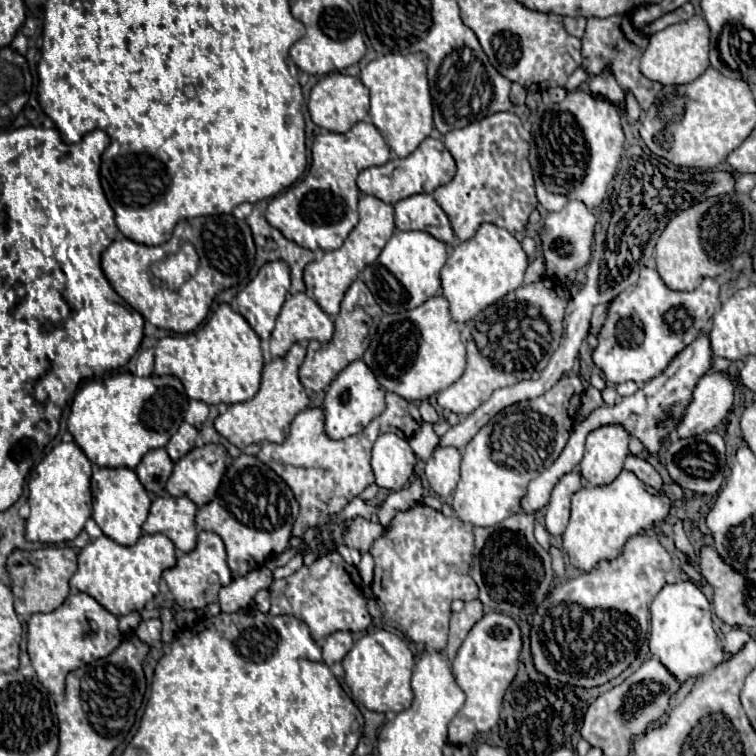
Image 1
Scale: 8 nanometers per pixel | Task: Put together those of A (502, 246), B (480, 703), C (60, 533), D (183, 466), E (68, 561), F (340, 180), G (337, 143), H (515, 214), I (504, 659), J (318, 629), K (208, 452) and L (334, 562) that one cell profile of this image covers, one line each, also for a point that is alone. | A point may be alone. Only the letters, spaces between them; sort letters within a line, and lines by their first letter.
A
B I
C
D K
E
F G
H
J L

